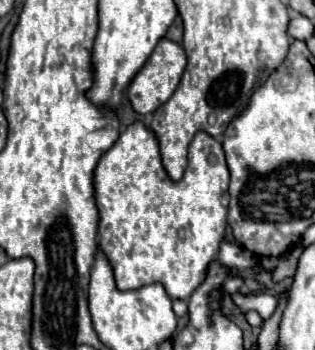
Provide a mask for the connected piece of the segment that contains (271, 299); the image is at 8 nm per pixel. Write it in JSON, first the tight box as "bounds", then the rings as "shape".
{"bounds":[231,293,279,321],"shape":[[[235,293],[231,295],[235,305],[241,309],[241,311],[249,311],[249,309],[255,309],[263,321],[267,321],[273,311],[277,309],[277,303],[279,299],[275,295],[269,295],[269,293],[263,293],[263,295],[255,295],[255,297],[243,297],[241,293]]]}

